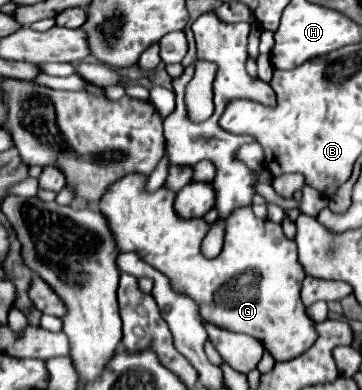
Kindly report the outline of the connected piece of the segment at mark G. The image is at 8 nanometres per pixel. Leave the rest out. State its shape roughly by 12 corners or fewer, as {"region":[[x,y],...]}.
{"region":[[117,180],[99,200],[135,252],[203,320],[259,340],[275,362],[317,340],[303,266],[281,226],[251,208],[183,220],[175,192]]}

